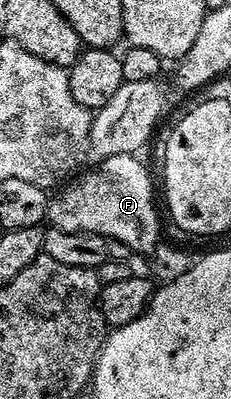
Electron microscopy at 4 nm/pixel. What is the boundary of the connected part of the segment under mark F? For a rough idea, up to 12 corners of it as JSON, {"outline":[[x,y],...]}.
{"outline":[[111,155],[48,199],[46,219],[152,255],[148,170]]}

